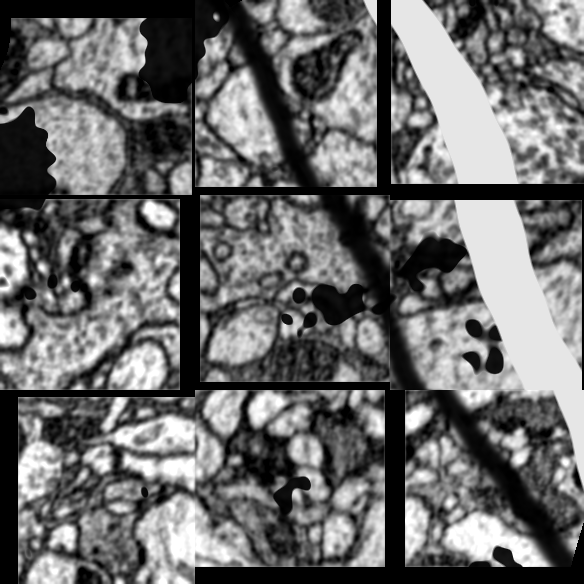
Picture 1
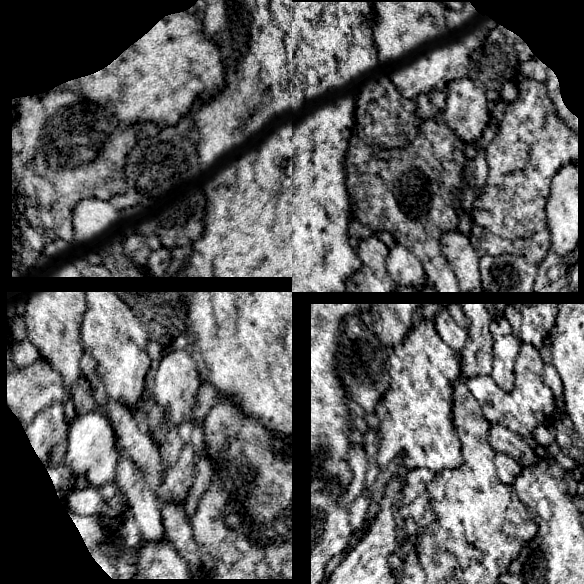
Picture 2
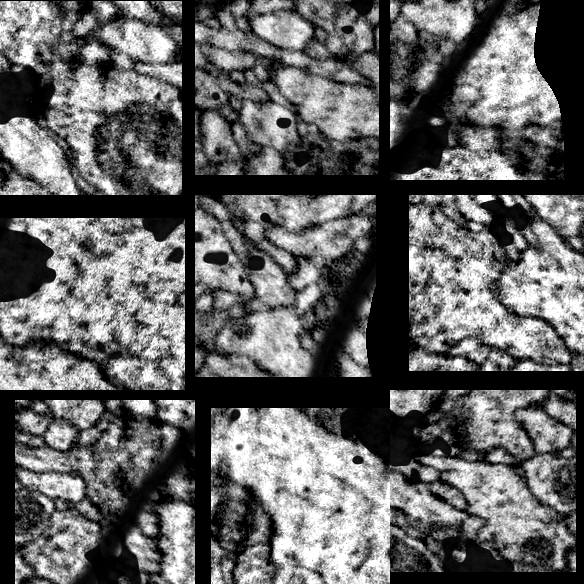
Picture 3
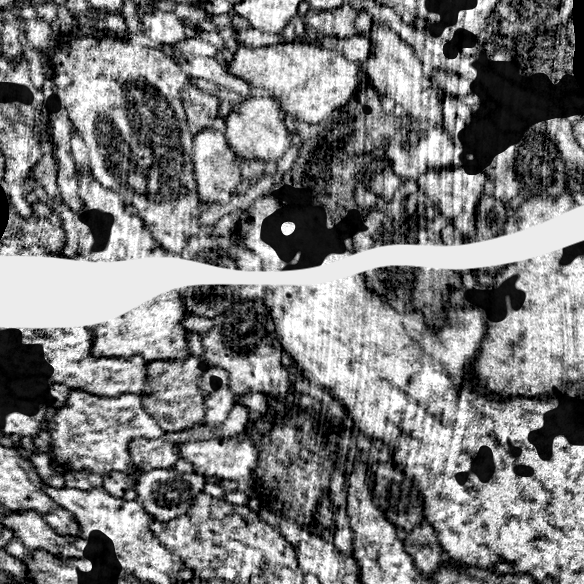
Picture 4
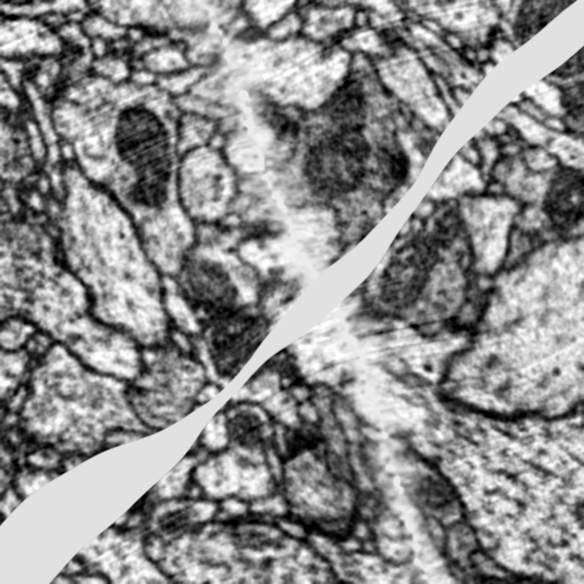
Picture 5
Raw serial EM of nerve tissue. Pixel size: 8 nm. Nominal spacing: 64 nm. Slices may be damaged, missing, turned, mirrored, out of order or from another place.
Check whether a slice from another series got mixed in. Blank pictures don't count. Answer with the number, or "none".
1

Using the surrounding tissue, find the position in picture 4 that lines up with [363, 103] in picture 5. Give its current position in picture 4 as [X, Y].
[357, 112]

